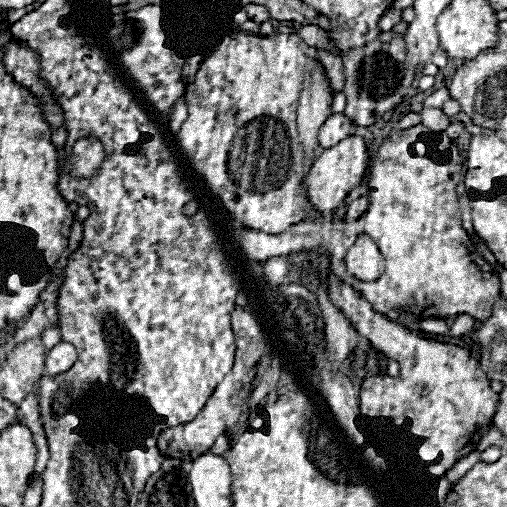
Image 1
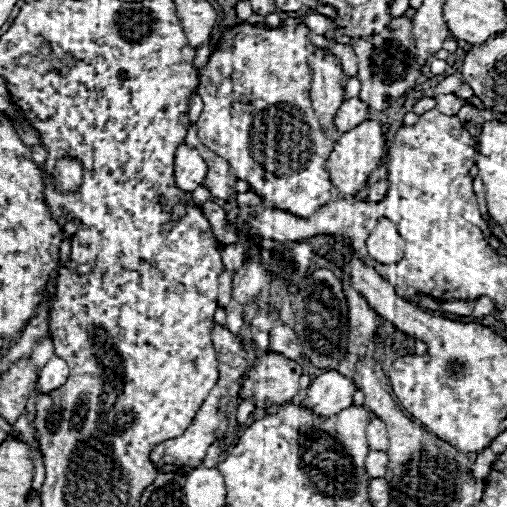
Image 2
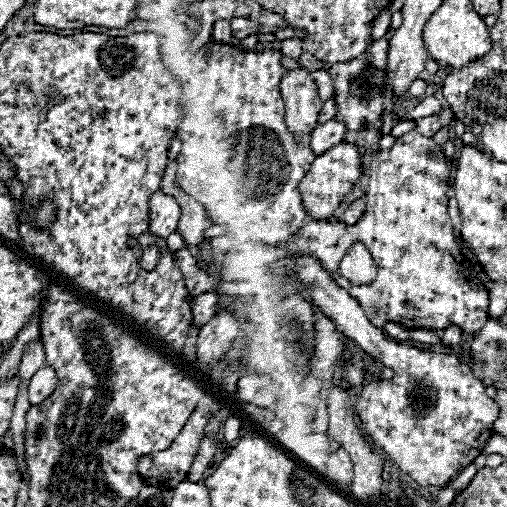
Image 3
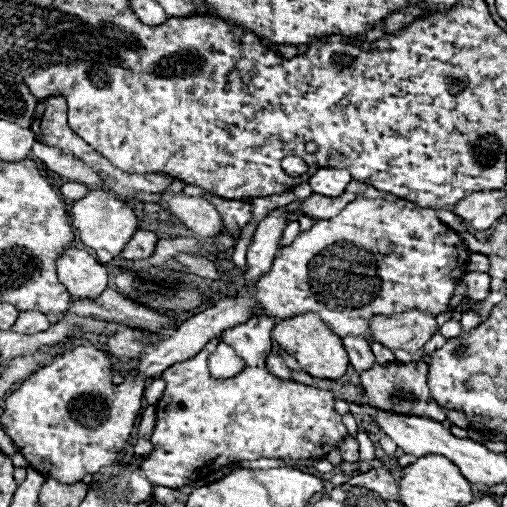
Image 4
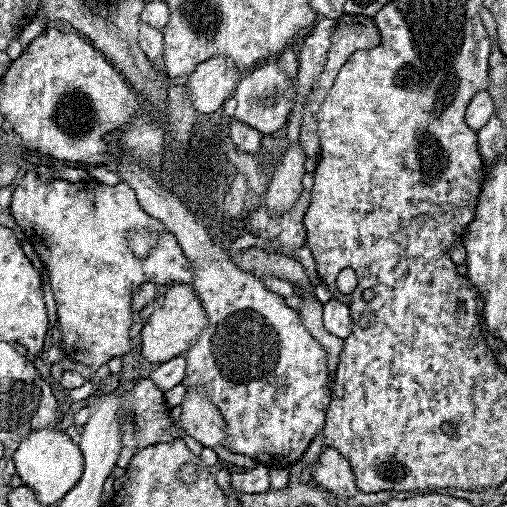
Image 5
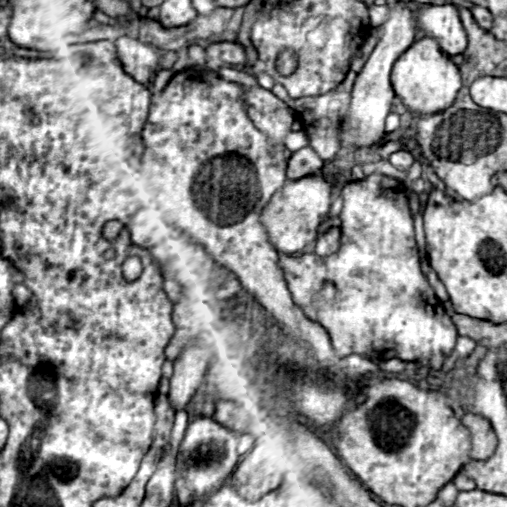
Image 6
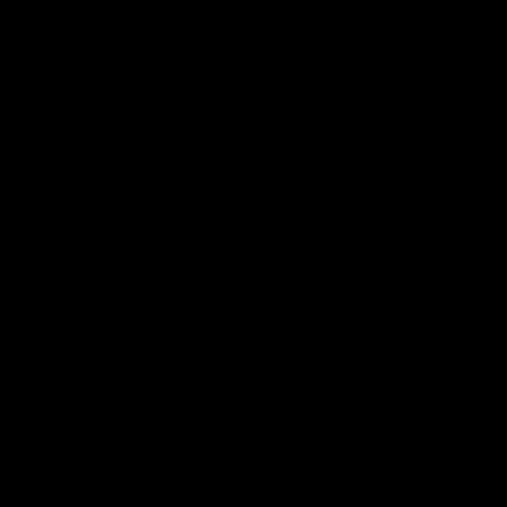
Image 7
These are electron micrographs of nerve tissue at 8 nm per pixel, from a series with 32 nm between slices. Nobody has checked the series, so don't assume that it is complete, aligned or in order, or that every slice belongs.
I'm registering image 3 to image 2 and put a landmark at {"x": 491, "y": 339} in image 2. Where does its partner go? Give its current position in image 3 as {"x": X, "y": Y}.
{"x": 458, "y": 370}

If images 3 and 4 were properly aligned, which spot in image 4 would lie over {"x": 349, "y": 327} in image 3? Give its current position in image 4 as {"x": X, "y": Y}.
{"x": 165, "y": 345}

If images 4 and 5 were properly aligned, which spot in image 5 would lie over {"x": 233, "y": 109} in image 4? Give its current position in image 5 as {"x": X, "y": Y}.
{"x": 394, "y": 212}

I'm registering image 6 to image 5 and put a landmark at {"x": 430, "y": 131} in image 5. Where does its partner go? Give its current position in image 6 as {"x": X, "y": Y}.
{"x": 44, "y": 415}

